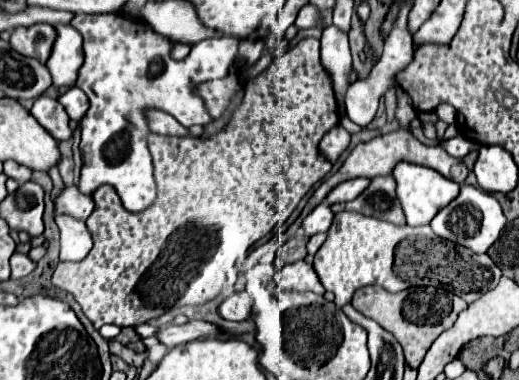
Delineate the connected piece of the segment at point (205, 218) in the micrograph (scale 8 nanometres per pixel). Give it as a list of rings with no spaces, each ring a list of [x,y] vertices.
[[[305,38],[271,68],[245,84],[245,96],[229,126],[209,140],[149,134],[157,199],[151,210],[129,214],[113,186],[93,192],[95,210],[87,218],[93,234],[93,250],[81,262],[59,262],[51,282],[75,296],[85,316],[99,330],[105,324],[119,328],[145,324],[169,312],[173,306],[205,304],[227,286],[227,274],[235,256],[247,250],[275,226],[285,222],[301,198],[331,172],[331,164],[319,156],[319,140],[339,124],[337,100],[329,74],[319,60],[319,40]]]

